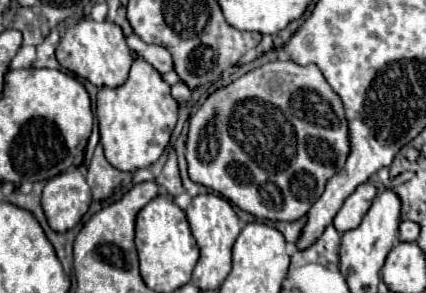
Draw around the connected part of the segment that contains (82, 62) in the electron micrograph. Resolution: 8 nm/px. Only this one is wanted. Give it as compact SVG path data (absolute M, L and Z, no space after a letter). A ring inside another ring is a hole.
M92 18L78 20L72 24L64 36L60 38L60 44L56 48L56 58L58 62L70 70L72 74L90 80L94 86L120 86L126 82L130 66L134 62L132 52L126 44L126 38L122 34L122 28L114 22L96 22Z

